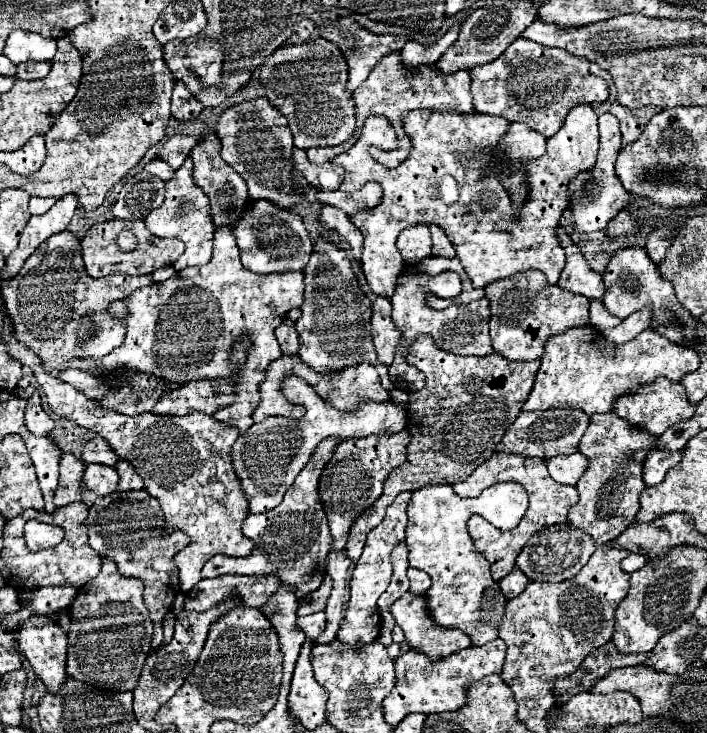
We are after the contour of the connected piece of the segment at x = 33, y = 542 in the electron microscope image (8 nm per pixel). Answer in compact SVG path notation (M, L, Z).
M30 520L26 524L26 542L32 552L58 544L62 540L62 536L64 536L62 530L56 526L48 526L48 524L42 524L36 520Z

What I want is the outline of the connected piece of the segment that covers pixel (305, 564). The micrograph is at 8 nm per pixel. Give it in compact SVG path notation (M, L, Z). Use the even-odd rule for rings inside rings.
M338 438L322 440L318 444L314 456L308 460L306 468L296 476L294 484L288 488L282 504L264 514L252 514L242 522L242 532L246 538L254 540L254 552L246 558L232 556L214 556L202 568L202 578L216 578L224 574L238 576L270 576L276 574L286 586L294 588L298 600L314 592L326 574L326 556L330 552L332 534L326 522L326 514L318 496L318 480L322 476L322 468L334 456L334 448L340 444Z

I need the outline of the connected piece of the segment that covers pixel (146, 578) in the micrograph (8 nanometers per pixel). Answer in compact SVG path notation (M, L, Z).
M146 490L134 492L114 492L110 496L102 496L94 502L86 518L90 546L100 554L116 560L118 570L124 576L140 578L146 586L144 604L150 612L170 610L178 588L178 568L174 564L174 556L190 544L190 536L184 532L172 532L170 536L162 536L162 508L158 500L154 500Z

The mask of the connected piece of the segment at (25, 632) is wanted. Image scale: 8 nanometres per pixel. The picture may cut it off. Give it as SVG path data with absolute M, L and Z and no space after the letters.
M30 616L22 628L16 632L18 648L34 668L36 676L46 684L50 692L58 692L58 688L66 682L66 646L68 638L62 632L62 628L52 622L48 616Z

